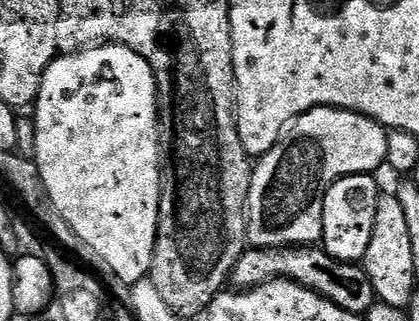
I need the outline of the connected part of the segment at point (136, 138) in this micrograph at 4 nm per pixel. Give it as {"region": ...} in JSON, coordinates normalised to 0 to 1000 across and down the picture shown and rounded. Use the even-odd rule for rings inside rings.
{"region":[[[251,134],[243,140],[220,140],[186,159],[143,168],[107,215],[93,302],[79,324],[84,346],[84,483],[79,505],[93,517],[98,564],[146,676],[165,688],[174,726],[212,763],[232,788],[232,801],[243,801],[251,826],[289,863],[289,875],[305,888],[329,885],[348,872],[360,854],[360,816],[370,785],[370,741],[379,710],[379,598],[389,589],[389,520],[384,517],[384,374],[379,364],[379,268],[370,262],[370,231],[360,206],[351,199],[351,184],[337,178],[313,146],[296,146],[289,134]]]}

